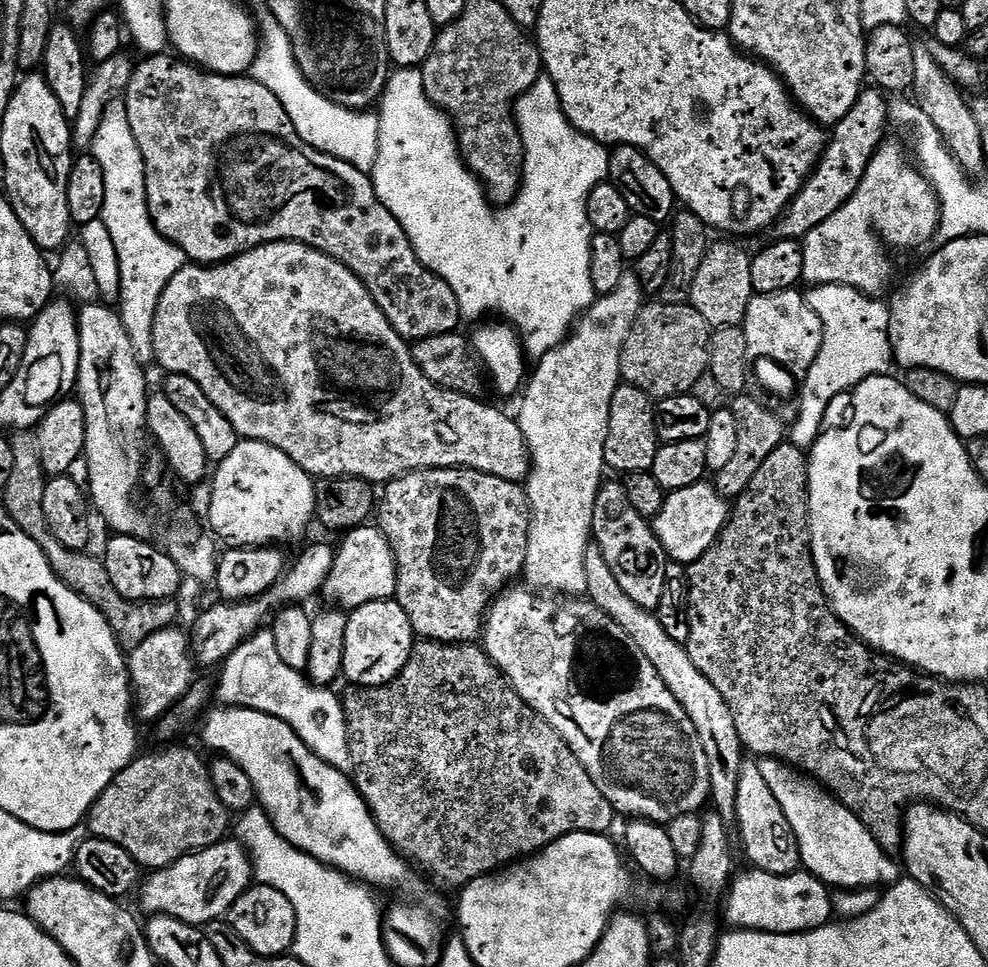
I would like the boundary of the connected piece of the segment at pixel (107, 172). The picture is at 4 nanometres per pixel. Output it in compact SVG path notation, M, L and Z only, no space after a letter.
M123 99L109 102L104 112L90 154L102 166L102 178L106 178L106 202L102 217L117 250L121 270L121 292L118 303L120 321L141 361L153 359L152 339L158 302L174 274L186 267L186 257L178 244L170 242L154 226L146 198L146 170L142 150L134 142L134 130L130 130L130 118L126 114Z

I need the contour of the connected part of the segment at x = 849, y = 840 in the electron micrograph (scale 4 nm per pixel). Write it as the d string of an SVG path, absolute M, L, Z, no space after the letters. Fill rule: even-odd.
M764 758L759 761L759 765L762 778L766 778L766 786L770 786L774 798L778 798L778 806L782 806L782 814L786 814L786 822L790 822L798 838L801 865L805 869L809 868L817 877L811 876L807 870L792 872L788 876L775 876L755 870L748 870L745 876L737 875L726 893L728 905L724 908L724 916L732 923L729 925L733 929L750 932L777 932L787 936L792 932L812 932L815 928L823 928L834 916L832 896L824 884L833 884L833 889L836 890L875 889L877 886L891 886L901 879L901 865L897 861L897 865L892 861L893 857L881 848L872 832L832 793L805 773L793 768L790 764L785 764L782 760Z

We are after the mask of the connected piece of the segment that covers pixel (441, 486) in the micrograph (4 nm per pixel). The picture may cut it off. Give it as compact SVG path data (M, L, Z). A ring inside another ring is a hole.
M419 468L417 472L407 472L404 476L399 476L397 480L389 480L387 484L383 485L382 495L378 500L378 527L383 532L385 538L388 539L388 544L392 547L392 557L396 559L396 594L394 599L400 603L402 610L406 610L406 614L410 618L412 623L412 631L417 637L425 640L437 640L443 644L471 644L479 641L482 636L482 629L486 619L486 613L488 604L489 608L493 601L500 595L501 592L505 591L513 583L512 580L515 576L519 577L524 570L524 563L526 562L526 550L528 549L528 527L526 522L532 521L532 514L528 507L528 493L523 487L515 480L503 480L502 478L494 478L490 474L485 472L475 472L473 468Z

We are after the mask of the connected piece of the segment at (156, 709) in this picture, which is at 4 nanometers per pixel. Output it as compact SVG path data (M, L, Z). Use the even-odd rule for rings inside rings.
M180 626L150 634L142 646L131 649L127 657L128 679L132 685L134 712L141 721L159 721L160 717L171 712L182 697L191 690L197 679L198 665L194 659L194 644Z

